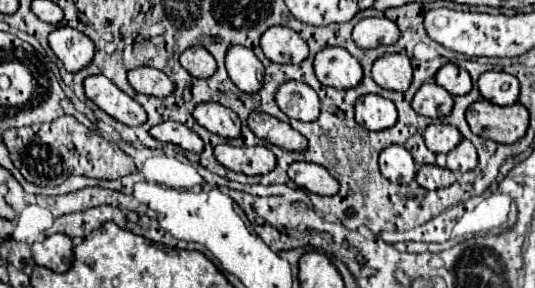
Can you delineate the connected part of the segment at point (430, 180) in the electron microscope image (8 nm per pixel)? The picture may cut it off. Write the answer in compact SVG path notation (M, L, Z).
M421 165L415 179L423 189L441 189L441 187L449 187L451 183L457 181L453 171L437 167L437 165Z

